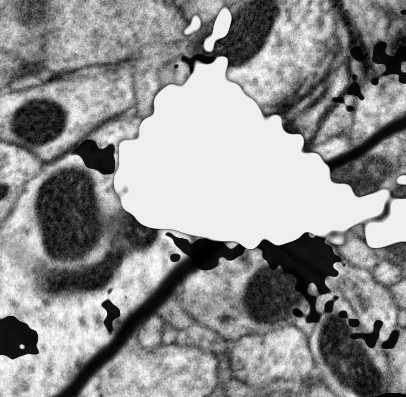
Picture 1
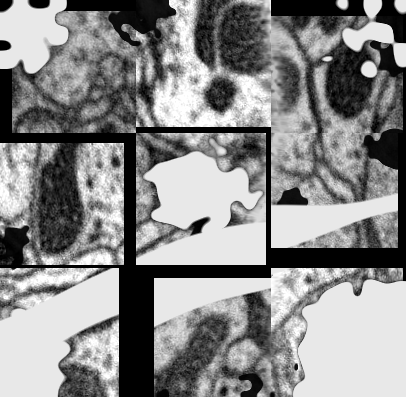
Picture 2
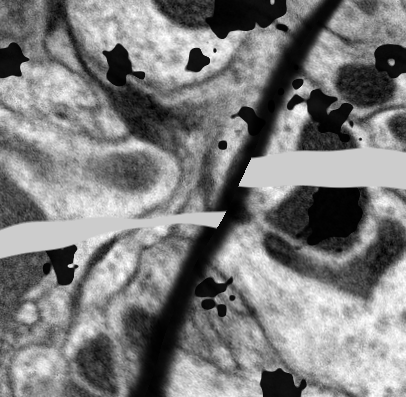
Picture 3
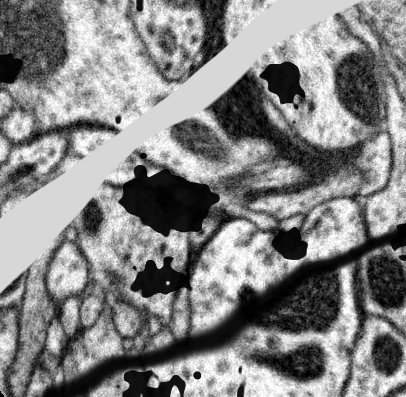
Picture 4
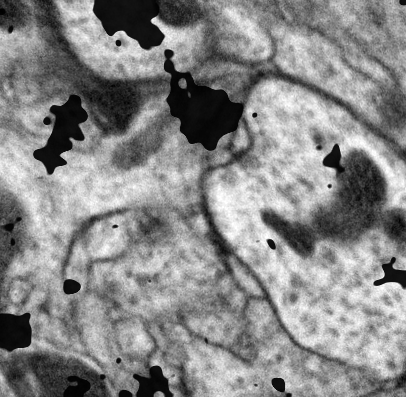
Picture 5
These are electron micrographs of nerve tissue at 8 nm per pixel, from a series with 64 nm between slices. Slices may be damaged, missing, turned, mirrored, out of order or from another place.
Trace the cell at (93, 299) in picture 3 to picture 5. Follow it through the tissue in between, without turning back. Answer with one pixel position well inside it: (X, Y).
(106, 239)

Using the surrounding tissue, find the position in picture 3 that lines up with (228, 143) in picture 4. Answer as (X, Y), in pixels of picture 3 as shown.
(159, 146)

